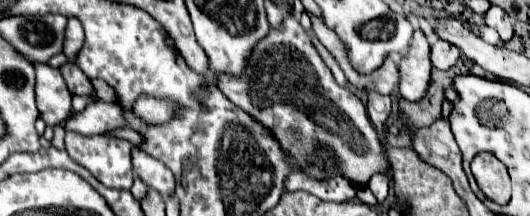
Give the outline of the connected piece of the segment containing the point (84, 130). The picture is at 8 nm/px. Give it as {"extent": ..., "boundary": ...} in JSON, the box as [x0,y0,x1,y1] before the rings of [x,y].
{"extent":[64,99,126,135],"boundary":[[[94,99],[82,112],[71,115],[65,122],[64,129],[82,135],[102,135],[124,127],[124,123],[126,121],[122,119],[122,111],[116,107],[116,103]]]}

